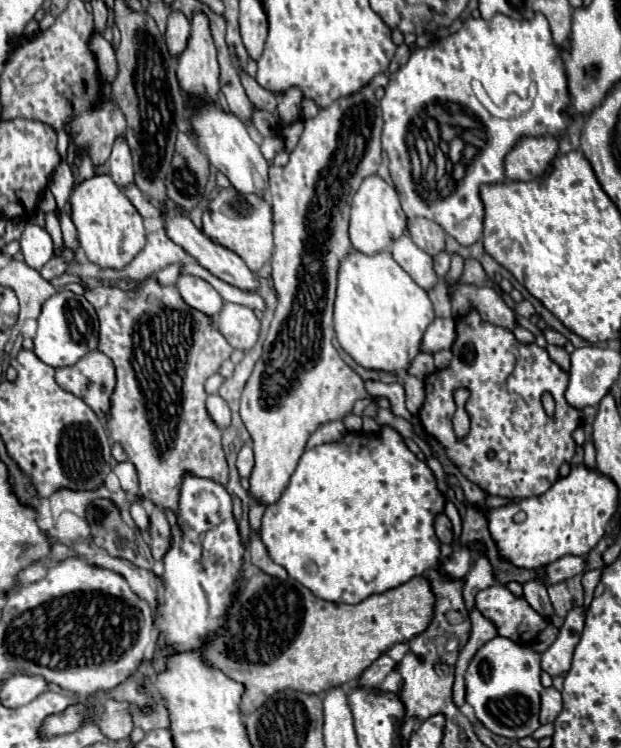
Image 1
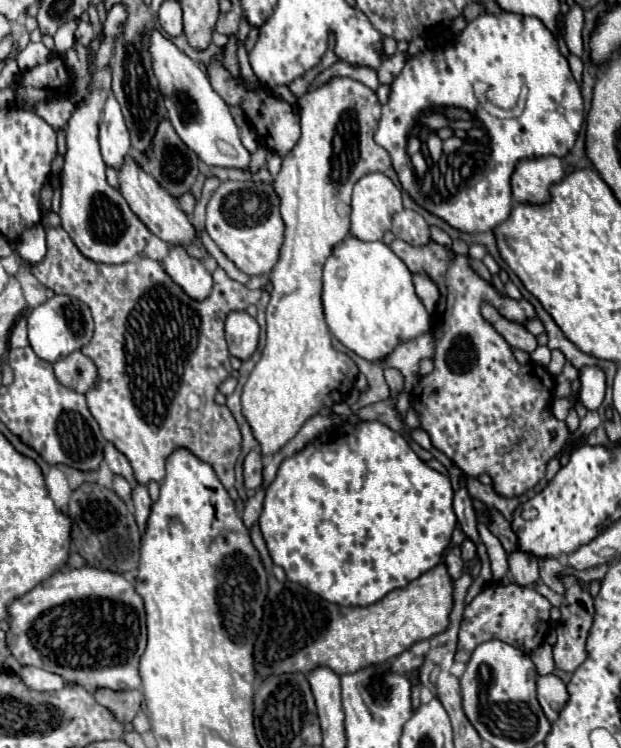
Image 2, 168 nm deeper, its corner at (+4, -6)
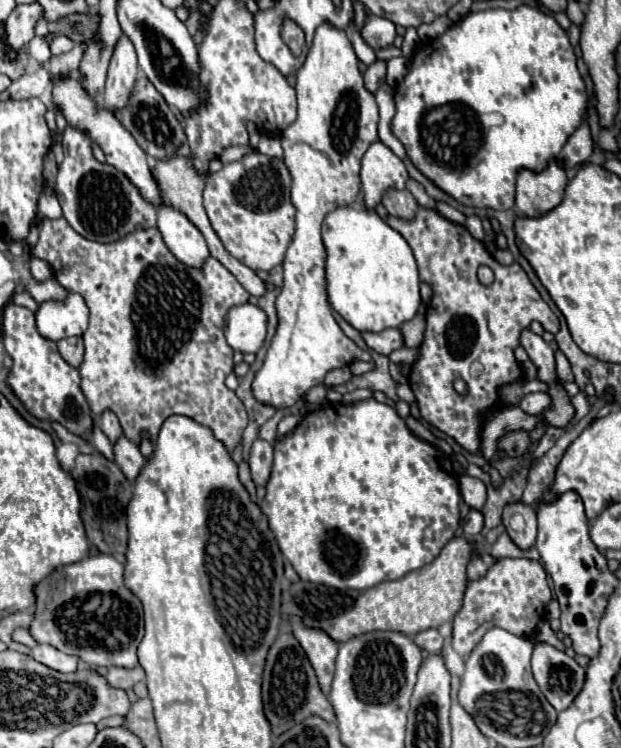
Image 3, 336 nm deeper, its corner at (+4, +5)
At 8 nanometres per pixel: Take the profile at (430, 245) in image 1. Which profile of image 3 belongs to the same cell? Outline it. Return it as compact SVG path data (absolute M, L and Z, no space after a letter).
M387 189L383 195L383 205L389 211L389 215L399 217L399 219L413 219L417 213L417 201L407 189Z

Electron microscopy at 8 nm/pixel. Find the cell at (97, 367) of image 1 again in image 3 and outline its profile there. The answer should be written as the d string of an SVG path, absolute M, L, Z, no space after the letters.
M67 337L67 339L61 339L57 345L59 345L61 357L69 365L73 365L73 367L81 365L81 361L83 361L83 339L81 337Z

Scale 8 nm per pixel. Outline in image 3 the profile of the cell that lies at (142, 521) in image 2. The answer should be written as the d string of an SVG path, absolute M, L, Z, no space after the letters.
M121 435L113 445L113 453L115 453L115 461L121 467L121 471L125 473L125 477L129 477L129 481L133 481L145 463L145 457L141 455L135 441Z

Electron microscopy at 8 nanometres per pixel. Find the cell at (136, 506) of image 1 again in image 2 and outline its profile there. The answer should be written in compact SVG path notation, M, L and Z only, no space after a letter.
M115 476L115 478L113 478L113 486L115 486L115 492L117 492L117 496L129 504L129 502L131 502L131 492L133 492L131 484L129 484L125 478L121 478L121 476Z

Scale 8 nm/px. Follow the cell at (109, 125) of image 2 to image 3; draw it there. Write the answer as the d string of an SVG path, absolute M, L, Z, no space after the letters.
M123 33L115 43L115 49L111 55L105 93L103 93L105 107L109 111L121 109L121 105L125 105L125 101L129 99L129 93L133 91L137 75L139 75L137 53L129 37Z

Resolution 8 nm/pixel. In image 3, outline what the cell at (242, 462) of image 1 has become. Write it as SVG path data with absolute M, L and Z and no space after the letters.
M257 439L251 447L251 457L249 457L251 475L253 475L253 481L257 487L261 487L269 481L271 463L273 463L273 445L263 439Z

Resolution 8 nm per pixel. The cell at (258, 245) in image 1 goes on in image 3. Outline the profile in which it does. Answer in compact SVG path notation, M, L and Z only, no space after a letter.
M253 151L239 161L223 165L221 171L209 173L205 177L205 191L203 191L203 205L207 211L207 217L225 245L225 249L239 259L243 265L247 265L253 271L271 271L273 267L283 263L285 251L293 239L295 233L295 207L291 203L291 175L283 159L261 155L259 151Z

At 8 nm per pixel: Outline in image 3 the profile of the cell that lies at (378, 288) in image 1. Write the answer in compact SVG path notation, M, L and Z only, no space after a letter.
M343 205L331 211L323 221L323 241L327 249L327 283L329 283L329 303L343 315L357 331L369 329L373 333L389 327L399 327L401 323L415 317L421 297L419 297L419 271L411 247L403 235L391 229L373 209Z

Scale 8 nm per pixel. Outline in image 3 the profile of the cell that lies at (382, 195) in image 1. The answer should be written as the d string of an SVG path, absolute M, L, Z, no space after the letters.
M375 141L367 149L361 161L361 185L365 193L365 205L371 209L381 201L385 189L405 189L409 173L403 161L383 143Z

